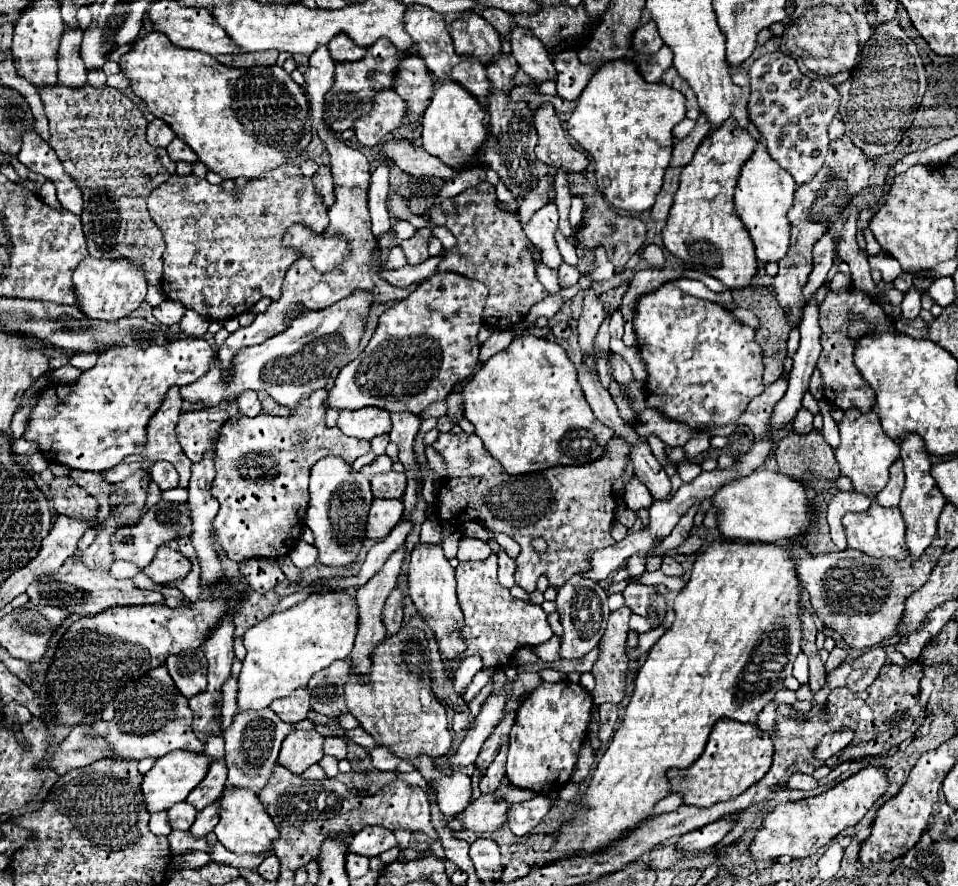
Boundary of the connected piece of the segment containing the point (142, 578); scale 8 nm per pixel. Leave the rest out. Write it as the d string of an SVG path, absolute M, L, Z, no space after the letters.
M139 571L135 577L133 577L133 583L135 583L135 587L139 587L139 589L155 589L155 591L161 591L165 597L167 597L167 587L161 587L161 585L157 585L157 583L153 583L147 575L143 575L143 571Z

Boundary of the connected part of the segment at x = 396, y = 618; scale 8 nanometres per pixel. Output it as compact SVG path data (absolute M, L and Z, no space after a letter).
M395 587L387 601L385 601L385 607L383 607L383 623L385 623L385 629L387 629L387 635L391 633L397 633L401 629L401 619L403 619L403 601L405 601L405 595L403 595L403 589L401 587Z

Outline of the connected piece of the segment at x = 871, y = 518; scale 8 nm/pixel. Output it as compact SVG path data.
M873 503L867 511L861 513L847 513L843 517L843 527L847 533L847 547L867 553L869 557L893 557L893 559L905 559L907 547L905 547L905 523L901 517L899 507L881 507Z

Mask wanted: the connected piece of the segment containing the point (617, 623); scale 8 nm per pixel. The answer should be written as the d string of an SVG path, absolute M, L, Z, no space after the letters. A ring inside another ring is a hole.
M627 605L609 615L607 629L601 637L601 653L591 671L595 675L595 689L591 691L595 705L607 701L617 705L625 697L625 679L629 669L625 641L629 631L629 617L631 609L627 609Z

